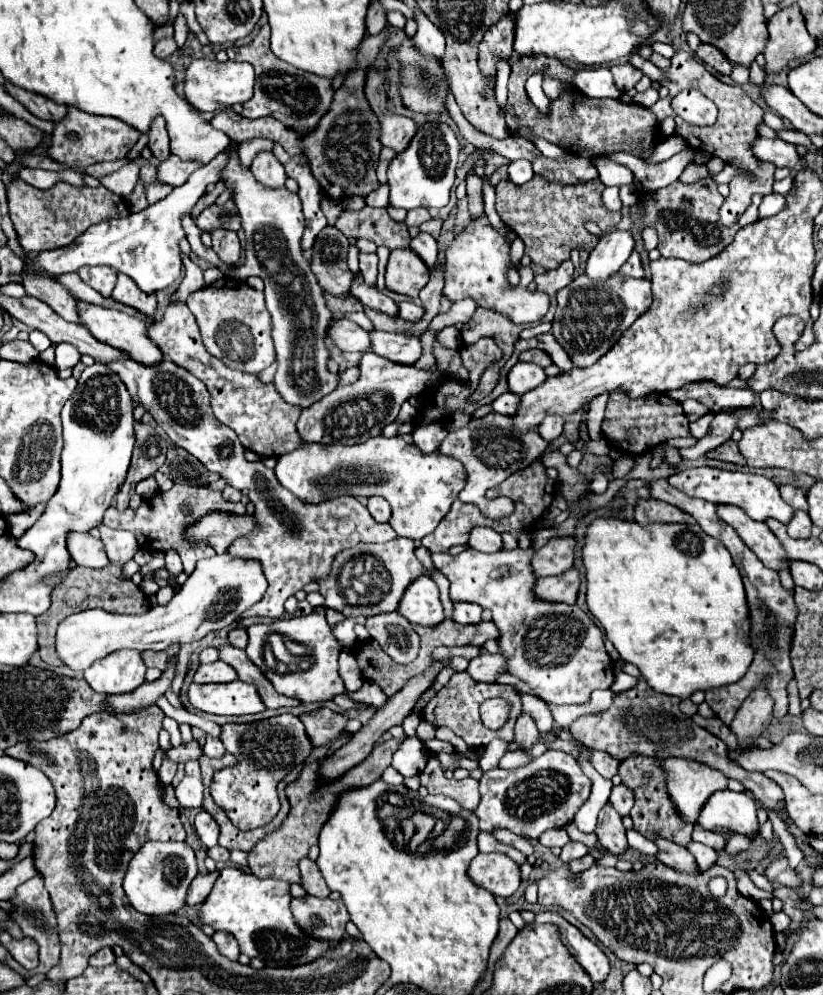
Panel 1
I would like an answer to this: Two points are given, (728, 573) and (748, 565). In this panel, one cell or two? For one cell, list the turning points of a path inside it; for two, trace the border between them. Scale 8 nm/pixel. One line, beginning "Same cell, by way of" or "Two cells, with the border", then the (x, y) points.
Two cells, with the border (696, 522), (707, 535), (718, 539), (727, 548), (737, 569), (739, 569), (745, 588), (746, 608), (748, 608), (750, 623), (747, 635), (754, 649)

